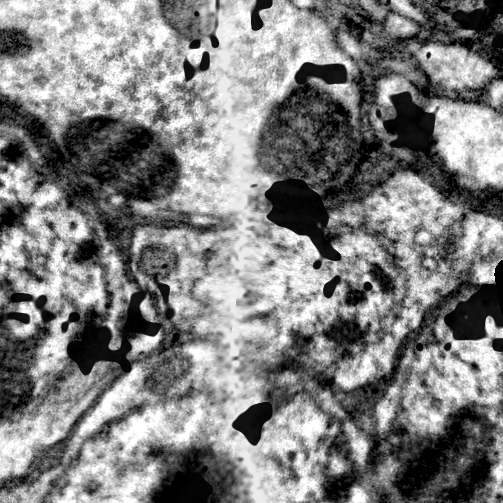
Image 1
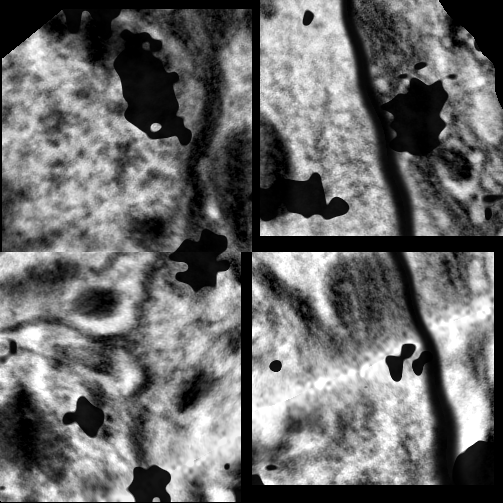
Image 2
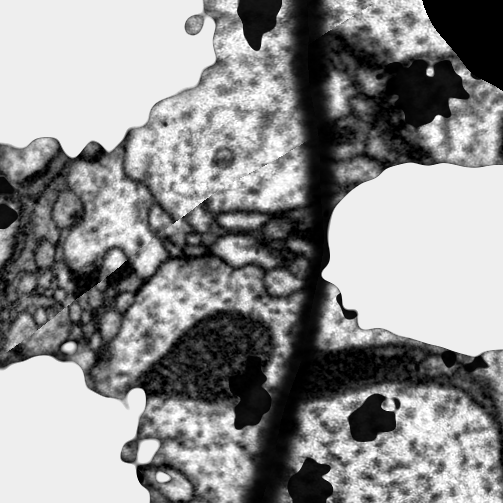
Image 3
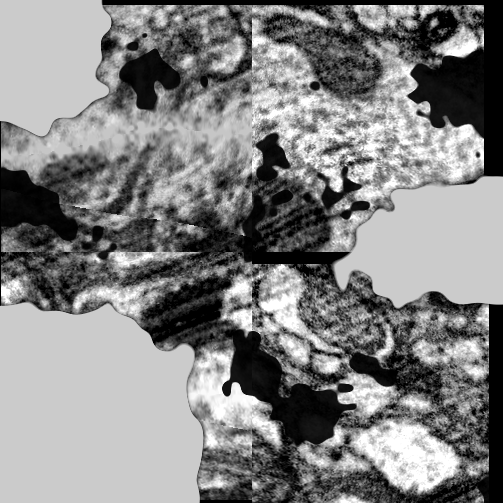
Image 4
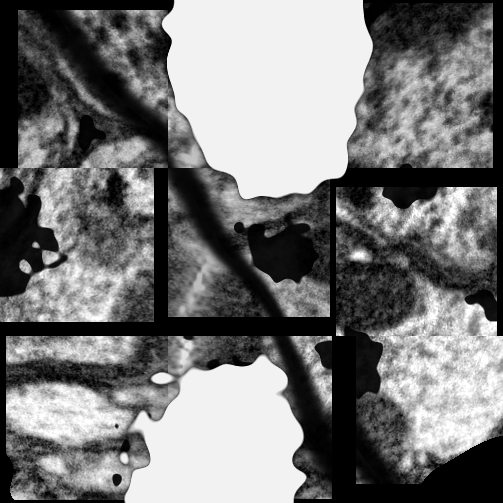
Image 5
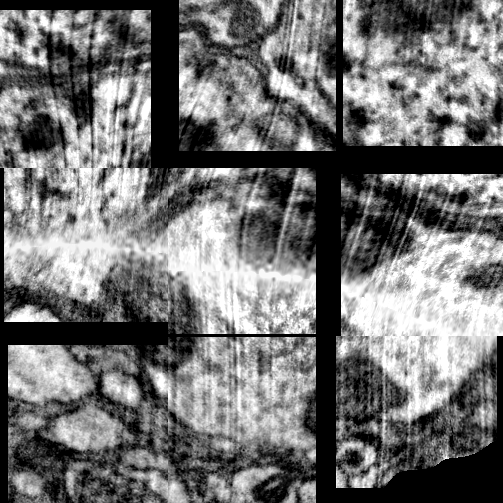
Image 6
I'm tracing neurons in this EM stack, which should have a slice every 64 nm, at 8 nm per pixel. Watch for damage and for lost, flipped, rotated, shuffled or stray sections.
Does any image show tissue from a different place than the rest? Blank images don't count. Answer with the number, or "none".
3

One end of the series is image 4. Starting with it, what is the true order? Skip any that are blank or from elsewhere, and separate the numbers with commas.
4, 6, 1, 2, 5

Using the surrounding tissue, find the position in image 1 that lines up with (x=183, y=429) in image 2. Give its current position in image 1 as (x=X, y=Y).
(x=272, y=310)

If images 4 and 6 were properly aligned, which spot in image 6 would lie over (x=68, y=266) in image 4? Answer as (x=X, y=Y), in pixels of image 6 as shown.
(x=294, y=194)

